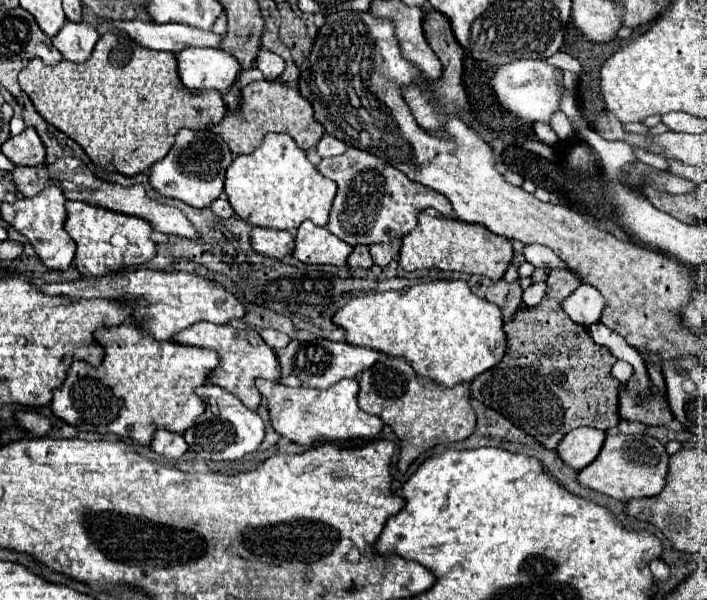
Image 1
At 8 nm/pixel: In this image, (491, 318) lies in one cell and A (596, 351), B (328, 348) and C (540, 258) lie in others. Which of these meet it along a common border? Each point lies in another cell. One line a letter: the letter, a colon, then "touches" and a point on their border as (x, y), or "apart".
A: touches (502, 356)
B: touches (363, 346)
C: apart

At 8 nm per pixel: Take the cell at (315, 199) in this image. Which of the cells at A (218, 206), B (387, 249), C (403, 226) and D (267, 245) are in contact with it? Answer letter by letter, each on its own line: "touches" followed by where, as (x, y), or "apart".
A: touches (229, 202)
B: apart
C: touches (335, 193)
D: touches (274, 228)

